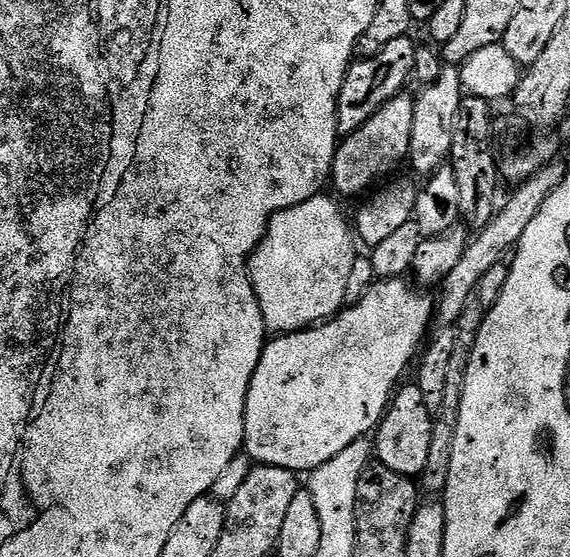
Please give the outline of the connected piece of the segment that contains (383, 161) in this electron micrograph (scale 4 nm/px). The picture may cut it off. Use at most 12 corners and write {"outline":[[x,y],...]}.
{"outline":[[414,98],[340,138],[331,185],[368,194],[406,164]]}

